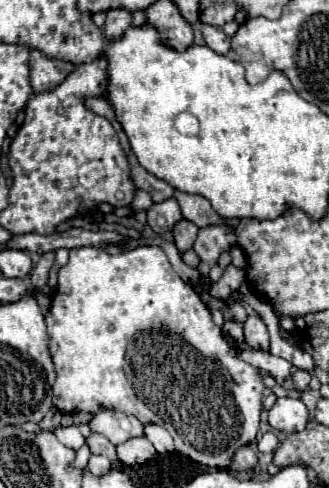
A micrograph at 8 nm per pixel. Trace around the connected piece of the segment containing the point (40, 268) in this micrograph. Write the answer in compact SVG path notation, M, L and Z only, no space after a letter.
M45 253L45 255L41 255L41 261L37 263L37 267L33 267L33 271L31 271L31 283L33 283L35 289L41 289L47 283L49 269L53 265L53 257L55 257L55 253Z

